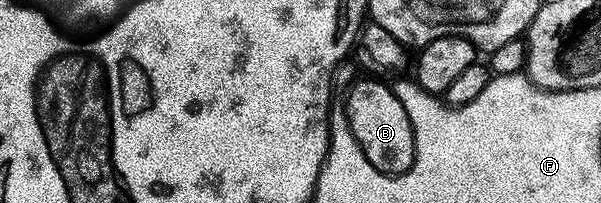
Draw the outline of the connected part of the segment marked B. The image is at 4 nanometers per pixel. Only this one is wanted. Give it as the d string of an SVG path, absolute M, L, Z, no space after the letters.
M369 78L356 82L350 91L346 104L350 129L376 171L388 177L400 177L408 174L416 162L417 141L413 124L395 90L378 82L381 80Z

